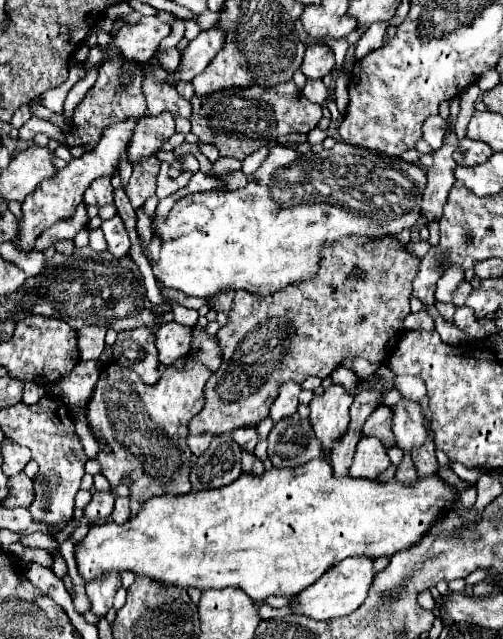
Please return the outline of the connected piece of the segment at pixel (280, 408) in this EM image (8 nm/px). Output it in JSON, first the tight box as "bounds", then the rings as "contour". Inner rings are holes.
{"bounds":[270,381,302,421],"contour":[[[286,381],[284,385],[280,385],[280,393],[274,399],[274,405],[270,407],[270,417],[274,421],[280,421],[282,417],[288,417],[288,415],[296,413],[300,391],[302,391],[302,387],[294,381]]]}

